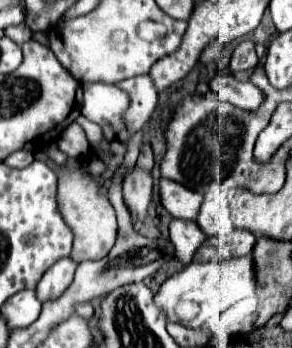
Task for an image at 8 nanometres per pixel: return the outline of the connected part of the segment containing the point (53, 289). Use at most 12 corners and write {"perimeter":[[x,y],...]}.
{"perimeter":[[59,259],[37,285],[41,301],[57,299],[73,281],[77,263]]}

